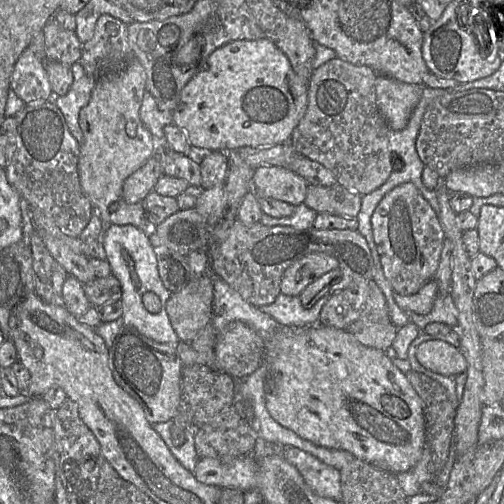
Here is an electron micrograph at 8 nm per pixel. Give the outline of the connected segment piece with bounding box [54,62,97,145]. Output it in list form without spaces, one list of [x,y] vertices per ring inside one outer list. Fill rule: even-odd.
[[[79,62],[71,66],[73,82],[64,96],[54,97],[55,104],[62,112],[68,129],[80,145],[83,133],[79,125],[79,112],[90,100],[97,79],[89,77]]]

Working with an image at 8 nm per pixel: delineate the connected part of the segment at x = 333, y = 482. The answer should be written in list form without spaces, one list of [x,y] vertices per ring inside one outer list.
[[[284,447],[283,456],[319,496],[342,502],[341,472],[297,447]]]

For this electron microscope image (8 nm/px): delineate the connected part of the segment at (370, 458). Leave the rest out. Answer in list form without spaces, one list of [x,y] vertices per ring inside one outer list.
[[[314,324],[306,327],[281,326],[271,335],[271,340],[266,342],[265,358],[266,377],[264,394],[266,407],[281,425],[293,430],[301,437],[317,446],[331,449],[341,449],[352,453],[355,457],[396,474],[408,471],[420,459],[426,445],[425,419],[422,402],[406,374],[399,370],[384,351],[370,348],[361,344],[354,335],[345,329],[337,329],[325,325]]]

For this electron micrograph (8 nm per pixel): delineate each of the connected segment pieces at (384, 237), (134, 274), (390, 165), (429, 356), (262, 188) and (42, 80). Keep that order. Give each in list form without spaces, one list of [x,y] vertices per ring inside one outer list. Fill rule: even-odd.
[[[404,183],[388,192],[373,212],[371,225],[384,276],[394,292],[415,294],[434,278],[445,236],[436,212],[414,184]]]
[[[129,224],[112,225],[103,234],[101,244],[105,260],[109,263],[112,274],[119,280],[122,287],[121,303],[124,326],[135,329],[141,335],[155,342],[176,347],[180,341],[166,311],[166,305],[172,293],[165,288],[159,276],[157,253],[151,245],[149,233]],[[147,292],[152,292],[159,297],[161,309],[158,313],[150,313],[145,308],[143,296]]]
[[[335,57],[314,69],[308,82],[308,103],[305,114],[293,130],[288,141],[288,144],[290,144],[297,153],[322,164],[326,169],[328,169],[336,179],[337,184],[361,196],[371,193],[372,191],[381,187],[388,180],[391,173],[394,170],[400,170],[403,164],[402,160],[399,159],[395,154],[392,154],[390,150],[389,135],[391,130],[380,114],[376,104],[375,81],[377,75],[378,73],[367,65],[354,65],[338,57]]]
[[[442,340],[422,343],[416,358],[424,368],[445,376],[457,376],[467,369],[467,361],[460,349]]]
[[[284,167],[256,168],[252,191],[258,196],[273,198],[297,206],[304,204],[308,183],[298,174]]]
[[[26,48],[14,65],[10,88],[25,104],[52,99],[53,93],[44,59]]]

